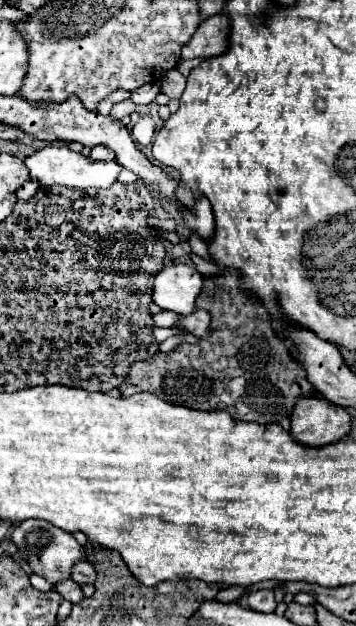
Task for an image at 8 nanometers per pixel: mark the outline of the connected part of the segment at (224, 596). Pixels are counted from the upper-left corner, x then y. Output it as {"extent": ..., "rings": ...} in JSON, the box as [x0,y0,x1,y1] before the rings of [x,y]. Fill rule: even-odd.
{"extent":[216,586,244,604],"rings":[[[234,586],[234,588],[220,590],[220,592],[218,592],[218,596],[216,596],[216,600],[218,600],[218,602],[222,602],[222,604],[226,604],[226,602],[232,602],[232,600],[236,600],[236,598],[242,598],[242,596],[244,596],[244,588]]]}

